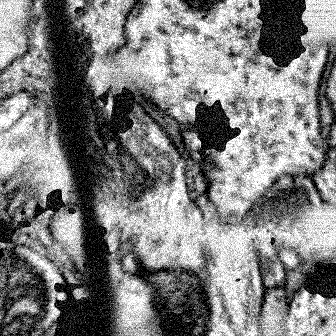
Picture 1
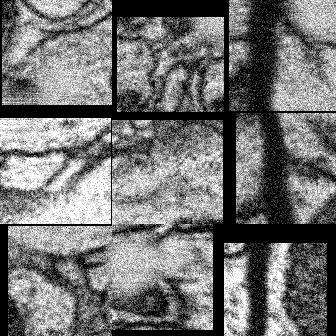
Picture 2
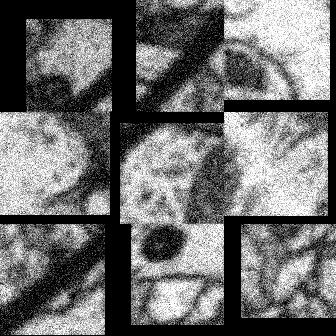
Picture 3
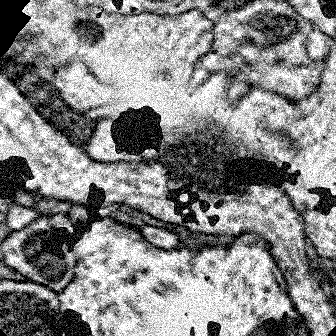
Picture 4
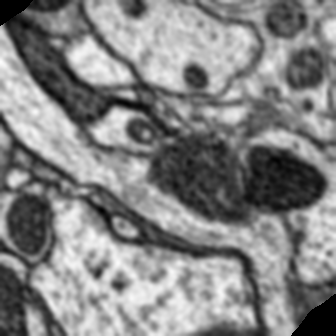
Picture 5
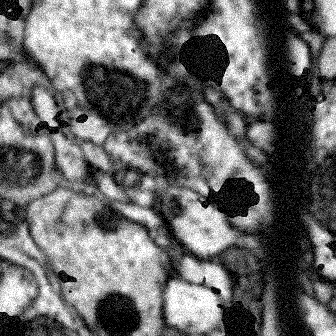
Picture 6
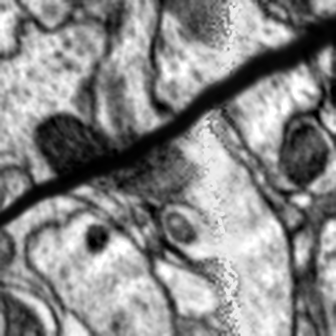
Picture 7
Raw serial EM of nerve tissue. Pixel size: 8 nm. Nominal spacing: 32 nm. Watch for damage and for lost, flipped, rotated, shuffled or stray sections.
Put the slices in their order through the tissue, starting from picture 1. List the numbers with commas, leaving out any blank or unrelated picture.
1, 7, 5, 4, 2, 3, 6

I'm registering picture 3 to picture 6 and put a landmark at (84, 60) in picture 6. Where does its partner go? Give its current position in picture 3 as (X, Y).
(71, 81)

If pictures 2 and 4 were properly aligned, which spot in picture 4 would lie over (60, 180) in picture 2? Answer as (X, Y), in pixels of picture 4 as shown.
(95, 111)

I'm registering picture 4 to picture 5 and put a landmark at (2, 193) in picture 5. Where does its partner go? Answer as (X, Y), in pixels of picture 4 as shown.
(9, 233)

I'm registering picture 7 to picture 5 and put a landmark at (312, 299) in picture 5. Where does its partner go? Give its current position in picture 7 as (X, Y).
(100, 5)

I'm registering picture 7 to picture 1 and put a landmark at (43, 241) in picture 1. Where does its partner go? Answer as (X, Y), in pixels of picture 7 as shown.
(26, 275)

